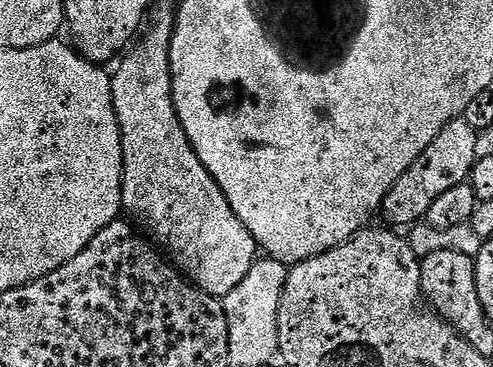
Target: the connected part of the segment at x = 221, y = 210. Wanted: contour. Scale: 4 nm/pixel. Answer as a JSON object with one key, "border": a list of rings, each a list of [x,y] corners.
{"border":[[[164,36],[147,42],[126,63],[125,70],[121,73],[121,78],[115,81],[115,96],[117,98],[117,114],[121,120],[121,142],[123,143],[123,151],[125,152],[125,167],[121,174],[121,203],[124,212],[153,238],[161,252],[197,288],[202,289],[207,295],[224,299],[228,293],[235,291],[235,287],[239,287],[239,283],[243,283],[243,275],[247,275],[247,271],[251,271],[253,262],[258,259],[259,250],[257,248],[257,240],[251,235],[251,231],[247,231],[247,227],[241,222],[239,215],[235,215],[231,203],[227,203],[227,199],[223,195],[223,191],[219,187],[217,180],[209,174],[207,167],[203,167],[199,155],[193,149],[193,144],[187,139],[187,131],[183,131],[183,123],[177,118],[177,112],[173,106],[173,83],[169,75],[169,42]]]}

